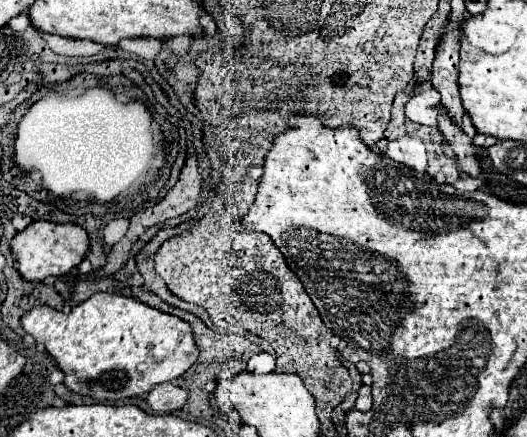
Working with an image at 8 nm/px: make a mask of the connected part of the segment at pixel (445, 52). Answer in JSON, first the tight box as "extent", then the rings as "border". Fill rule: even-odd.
{"extent":[431,24,465,124],"border":[[[451,24],[447,36],[437,48],[437,56],[433,62],[433,76],[431,84],[441,94],[441,106],[451,116],[455,124],[461,124],[461,118],[465,114],[459,98],[459,86],[457,86],[457,66],[459,66],[459,24]]]}

